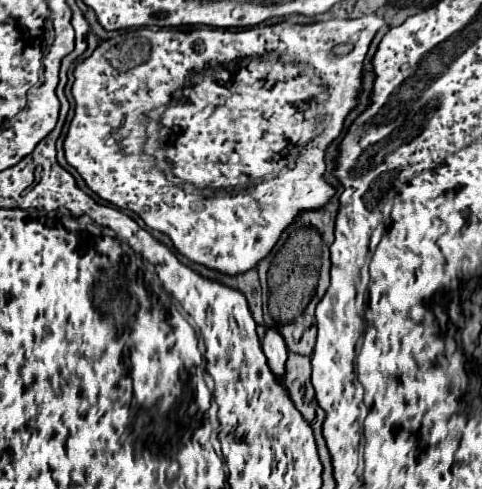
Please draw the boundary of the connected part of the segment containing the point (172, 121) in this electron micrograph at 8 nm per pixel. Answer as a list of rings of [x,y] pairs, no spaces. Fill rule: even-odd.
[[[362,16],[354,20],[332,18],[312,24],[260,24],[241,31],[208,26],[189,30],[116,30],[108,40],[102,40],[98,44],[90,58],[76,64],[72,86],[76,110],[64,140],[66,162],[76,168],[86,186],[102,200],[122,210],[136,212],[148,228],[170,236],[174,248],[190,262],[228,276],[244,274],[256,268],[258,262],[270,254],[282,232],[290,224],[294,224],[302,212],[322,210],[334,196],[334,188],[324,180],[324,154],[330,142],[340,136],[346,116],[358,104],[358,98],[362,94],[364,58],[374,34],[382,26],[384,20],[380,20],[378,16]],[[146,40],[150,42],[148,62]],[[340,44],[350,44],[352,50],[348,54],[334,54],[334,48]],[[110,62],[128,64],[126,70],[116,70]],[[170,96],[174,96],[172,104],[168,104]],[[162,104],[168,104],[166,112],[162,114],[162,128],[174,132],[170,134],[168,142],[166,134],[160,138],[166,144],[166,162],[172,164],[172,174],[184,186],[200,188],[200,192],[204,194],[218,192],[210,200],[204,200],[202,194],[182,190],[180,186],[168,182],[166,174],[155,169],[155,159],[142,156],[144,112]],[[112,130],[118,130],[116,144],[108,146],[106,138],[112,134]],[[290,148],[296,148],[296,158],[286,158]]]

